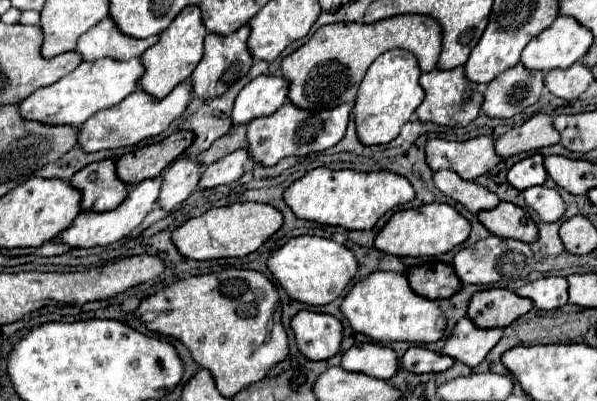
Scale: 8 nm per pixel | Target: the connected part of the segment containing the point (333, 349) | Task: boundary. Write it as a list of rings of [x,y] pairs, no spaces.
[[[301,310],[291,328],[297,336],[297,346],[309,360],[329,360],[335,356],[343,342],[343,324],[331,314]]]

